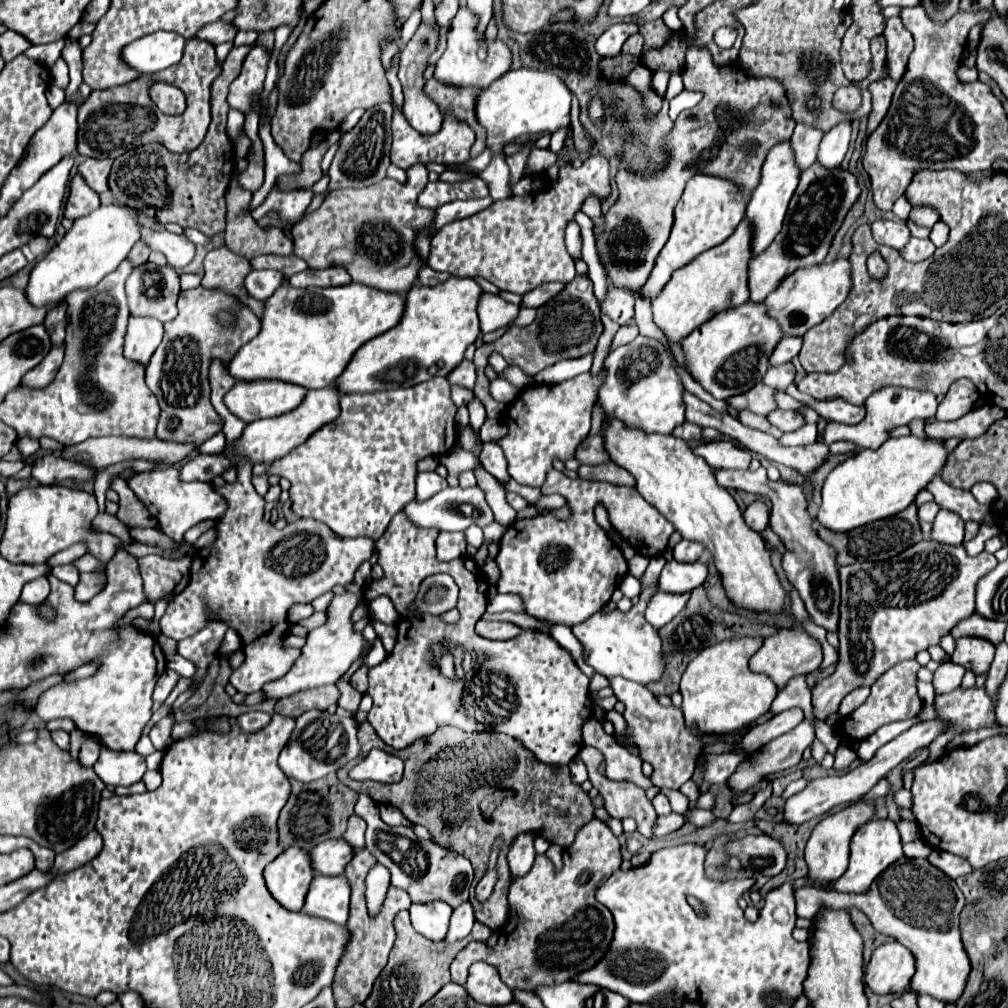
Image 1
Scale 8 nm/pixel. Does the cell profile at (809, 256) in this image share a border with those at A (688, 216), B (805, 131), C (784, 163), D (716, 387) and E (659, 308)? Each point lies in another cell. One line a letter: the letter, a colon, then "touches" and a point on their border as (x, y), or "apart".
A: apart
B: touches (809, 166)
C: touches (784, 217)
D: touches (756, 301)
E: touches (747, 278)

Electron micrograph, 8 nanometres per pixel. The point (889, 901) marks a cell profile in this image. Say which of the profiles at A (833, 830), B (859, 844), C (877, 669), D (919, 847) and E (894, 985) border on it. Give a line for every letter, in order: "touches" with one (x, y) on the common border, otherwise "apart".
A: touches (821, 889)
B: touches (869, 886)
C: apart
D: touches (915, 858)
E: touches (913, 957)

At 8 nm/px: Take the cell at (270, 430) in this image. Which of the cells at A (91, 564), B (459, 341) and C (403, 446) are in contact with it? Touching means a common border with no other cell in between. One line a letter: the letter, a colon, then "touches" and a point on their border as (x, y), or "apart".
A: apart
B: touches (338, 388)
C: touches (311, 434)

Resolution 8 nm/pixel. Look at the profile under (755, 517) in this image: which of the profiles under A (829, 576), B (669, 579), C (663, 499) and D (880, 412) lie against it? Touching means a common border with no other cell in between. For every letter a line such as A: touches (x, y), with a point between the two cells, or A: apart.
A: touches (769, 516)
B: apart
C: touches (748, 525)
D: apart

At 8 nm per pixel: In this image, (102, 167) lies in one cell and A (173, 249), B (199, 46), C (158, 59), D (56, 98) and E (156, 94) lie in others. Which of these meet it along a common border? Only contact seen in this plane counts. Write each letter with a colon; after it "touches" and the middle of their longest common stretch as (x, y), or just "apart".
A: apart
B: touches (100, 159)
C: apart
D: apart
E: apart

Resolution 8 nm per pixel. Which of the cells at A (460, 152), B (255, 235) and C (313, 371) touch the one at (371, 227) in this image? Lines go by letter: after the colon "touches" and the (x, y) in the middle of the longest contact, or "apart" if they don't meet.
A: touches (415, 164)
B: touches (292, 244)
C: touches (377, 288)

